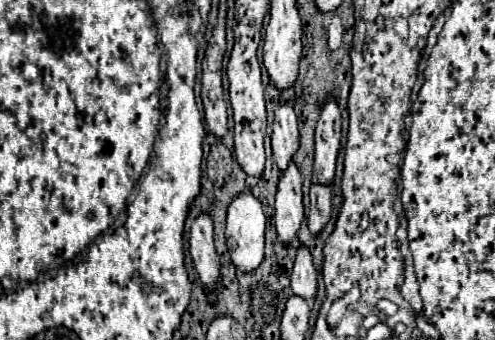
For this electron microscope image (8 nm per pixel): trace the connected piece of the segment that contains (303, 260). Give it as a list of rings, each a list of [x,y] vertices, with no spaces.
[[[300,245],[296,249],[296,259],[294,259],[290,283],[292,283],[294,295],[300,295],[308,301],[314,299],[314,295],[316,295],[316,269],[312,265],[312,257],[310,257],[310,251],[306,245]]]

